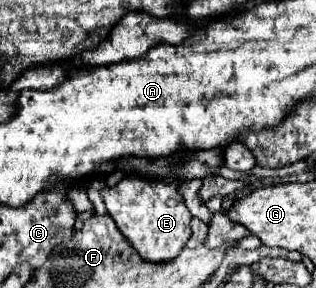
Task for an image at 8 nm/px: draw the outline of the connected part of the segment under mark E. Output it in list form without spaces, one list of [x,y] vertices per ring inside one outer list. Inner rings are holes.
[[[125,177],[115,187],[103,187],[101,197],[107,213],[131,247],[151,263],[167,263],[181,253],[191,237],[191,213],[175,185],[147,183],[137,177]]]

